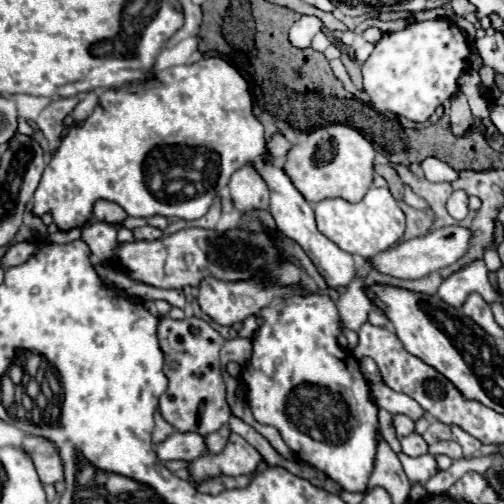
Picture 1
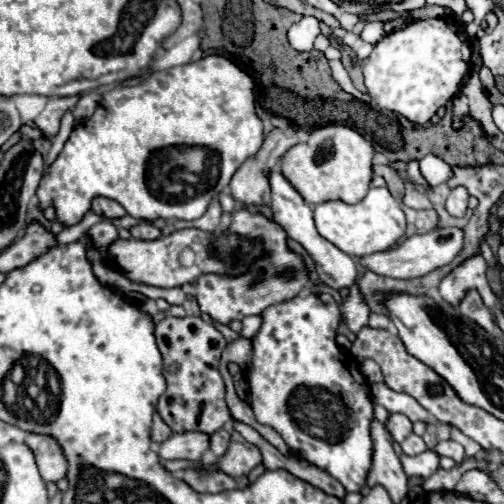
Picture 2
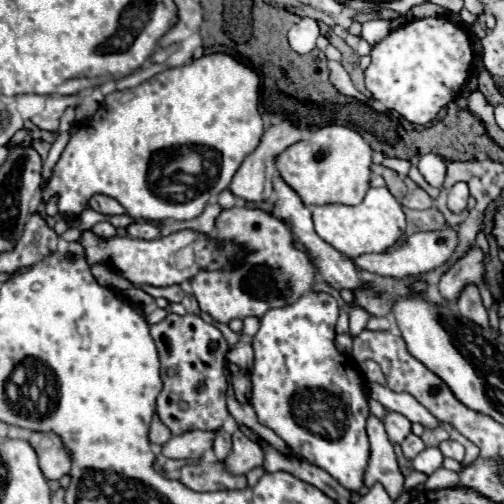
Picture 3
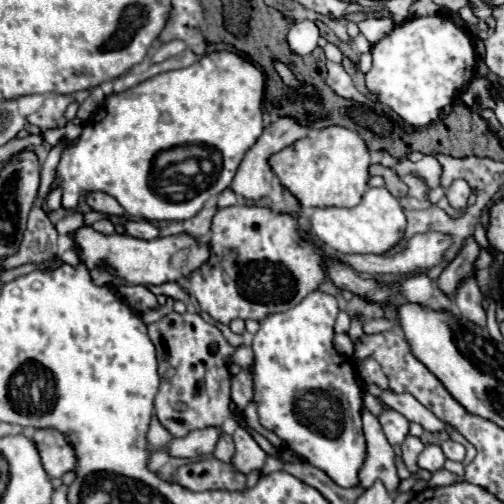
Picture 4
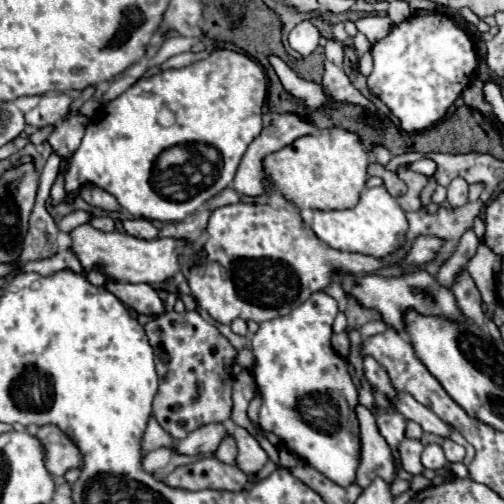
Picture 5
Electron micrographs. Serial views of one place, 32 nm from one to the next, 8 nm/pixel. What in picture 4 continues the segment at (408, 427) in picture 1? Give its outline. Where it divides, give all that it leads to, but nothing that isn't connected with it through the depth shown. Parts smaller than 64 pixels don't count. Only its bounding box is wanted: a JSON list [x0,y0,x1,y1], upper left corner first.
[380,408,410,446]

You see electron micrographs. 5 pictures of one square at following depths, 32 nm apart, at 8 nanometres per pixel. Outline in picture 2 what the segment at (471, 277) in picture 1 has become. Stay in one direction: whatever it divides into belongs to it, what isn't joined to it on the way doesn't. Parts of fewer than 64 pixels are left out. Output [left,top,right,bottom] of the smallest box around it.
[438,254,498,308]

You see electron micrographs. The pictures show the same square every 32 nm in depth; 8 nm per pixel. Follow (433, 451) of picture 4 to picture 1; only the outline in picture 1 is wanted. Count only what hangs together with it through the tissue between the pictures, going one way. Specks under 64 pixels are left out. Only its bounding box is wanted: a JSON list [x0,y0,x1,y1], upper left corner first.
[400,454,438,484]

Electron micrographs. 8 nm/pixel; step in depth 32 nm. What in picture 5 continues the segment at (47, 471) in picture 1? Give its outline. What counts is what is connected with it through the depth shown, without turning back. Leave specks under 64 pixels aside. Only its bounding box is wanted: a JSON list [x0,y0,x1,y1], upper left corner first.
[34,426,80,476]

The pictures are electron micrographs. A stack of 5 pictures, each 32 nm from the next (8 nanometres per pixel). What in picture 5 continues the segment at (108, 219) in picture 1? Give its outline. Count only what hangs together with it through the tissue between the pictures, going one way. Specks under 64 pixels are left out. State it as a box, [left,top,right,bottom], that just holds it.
[80,186,122,212]

